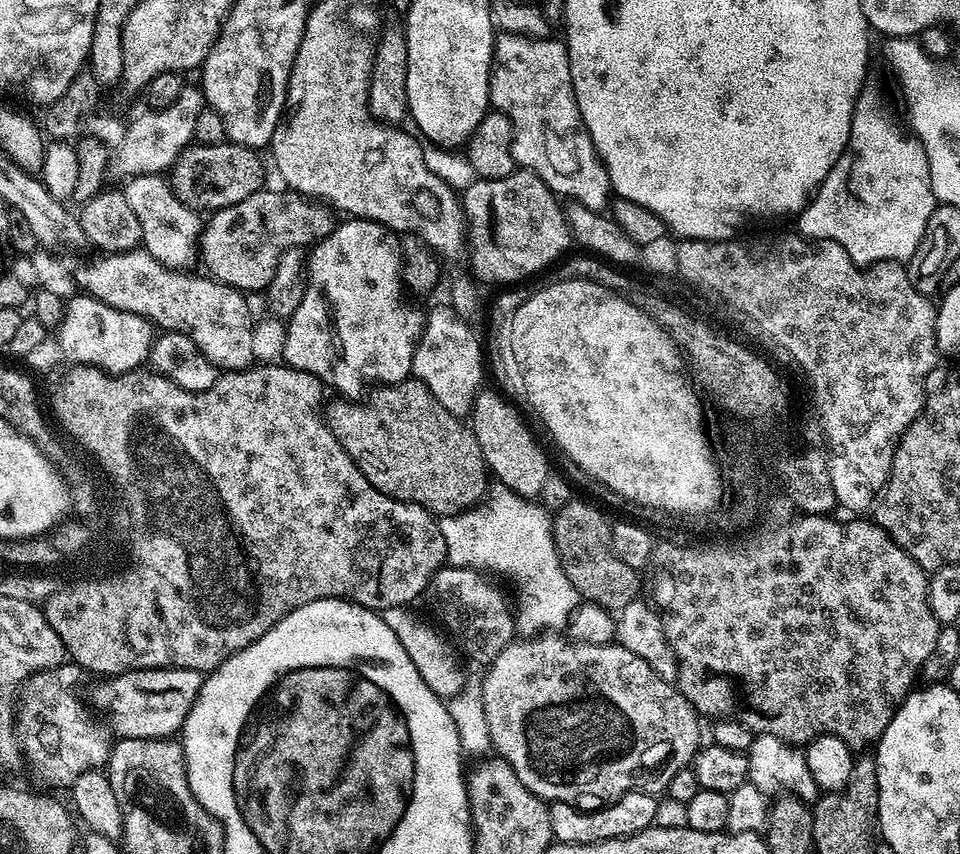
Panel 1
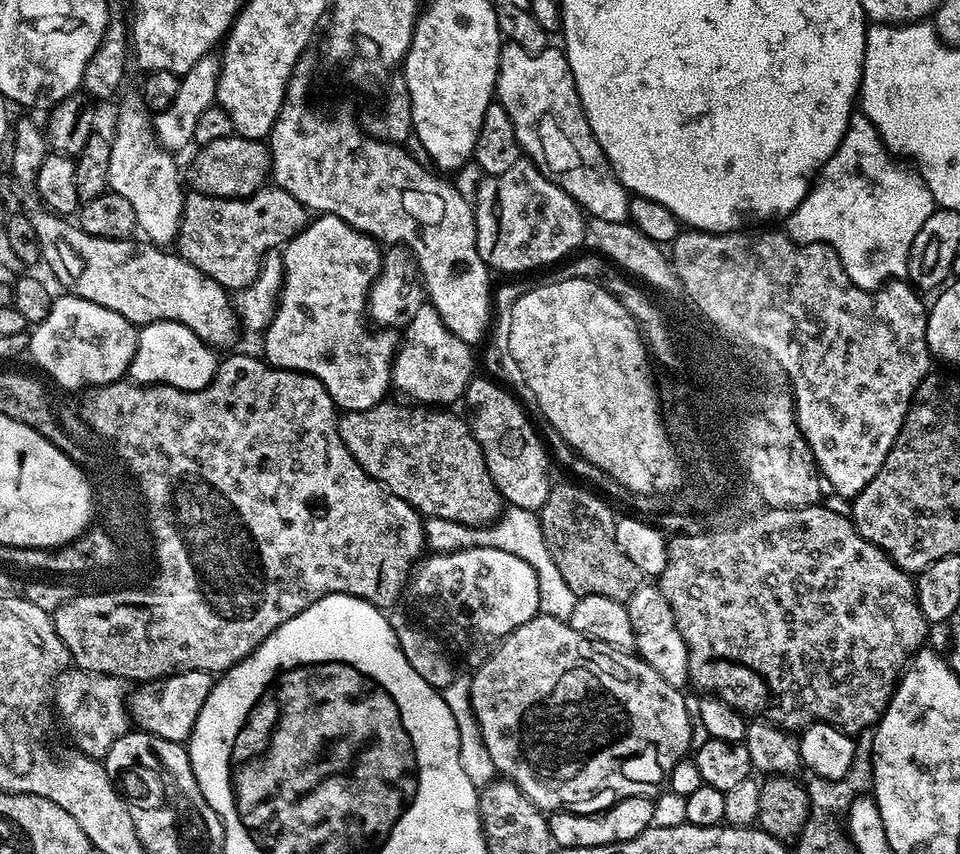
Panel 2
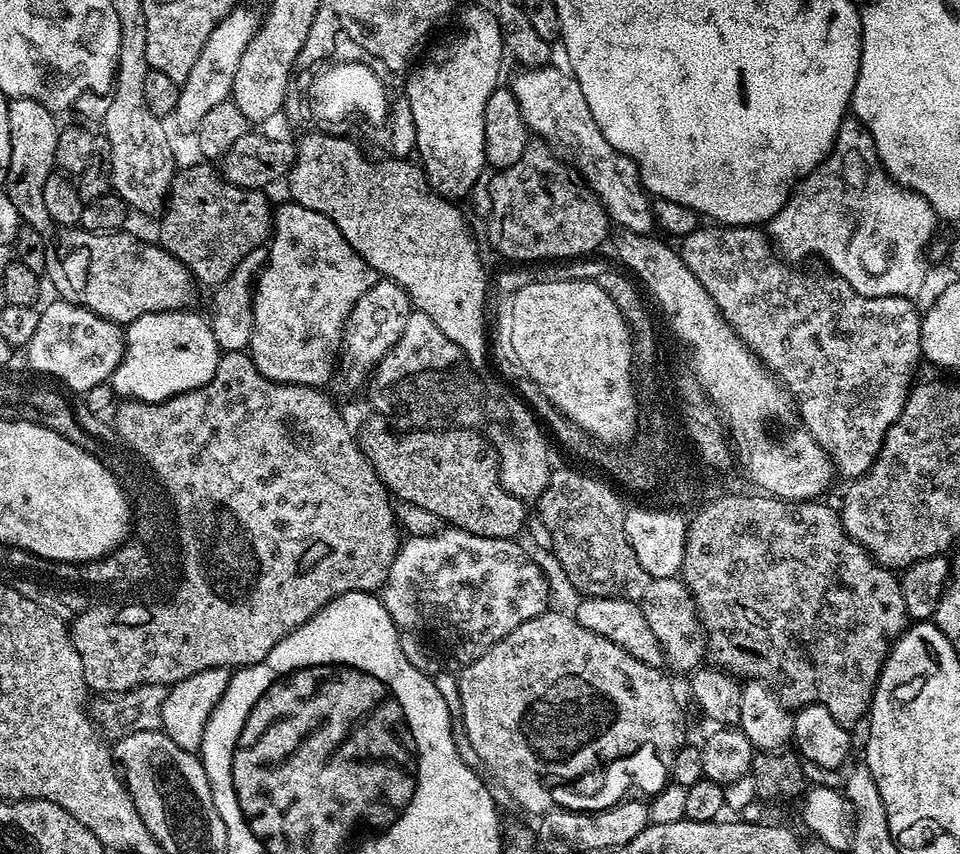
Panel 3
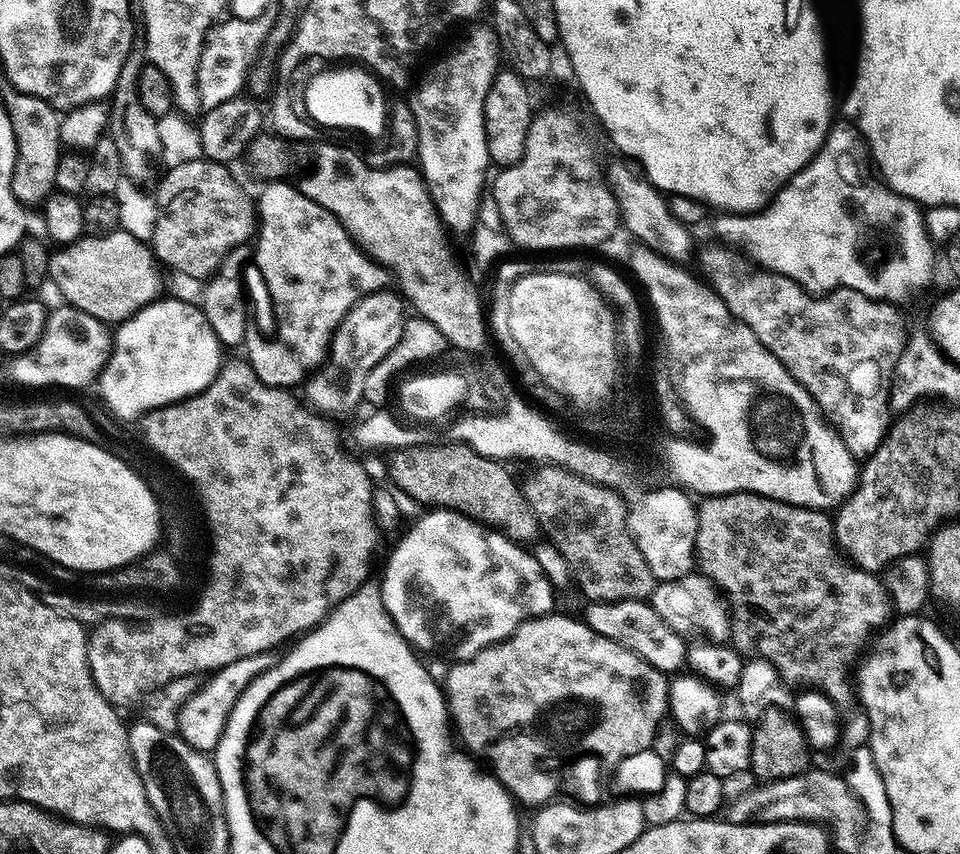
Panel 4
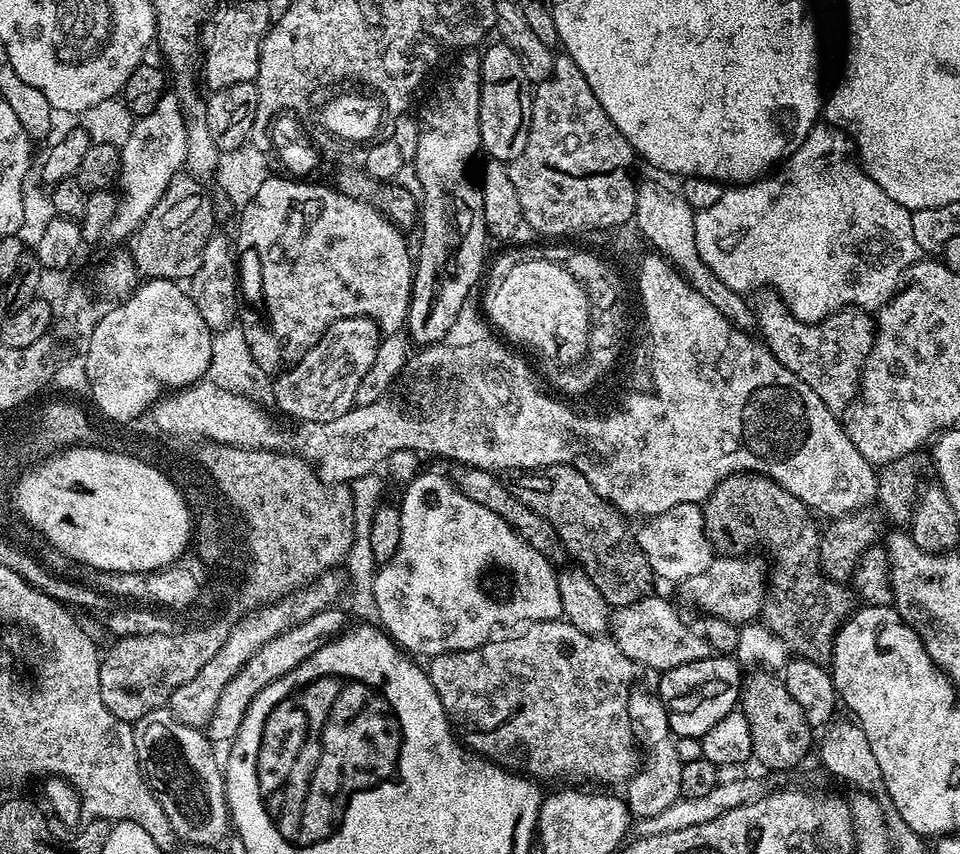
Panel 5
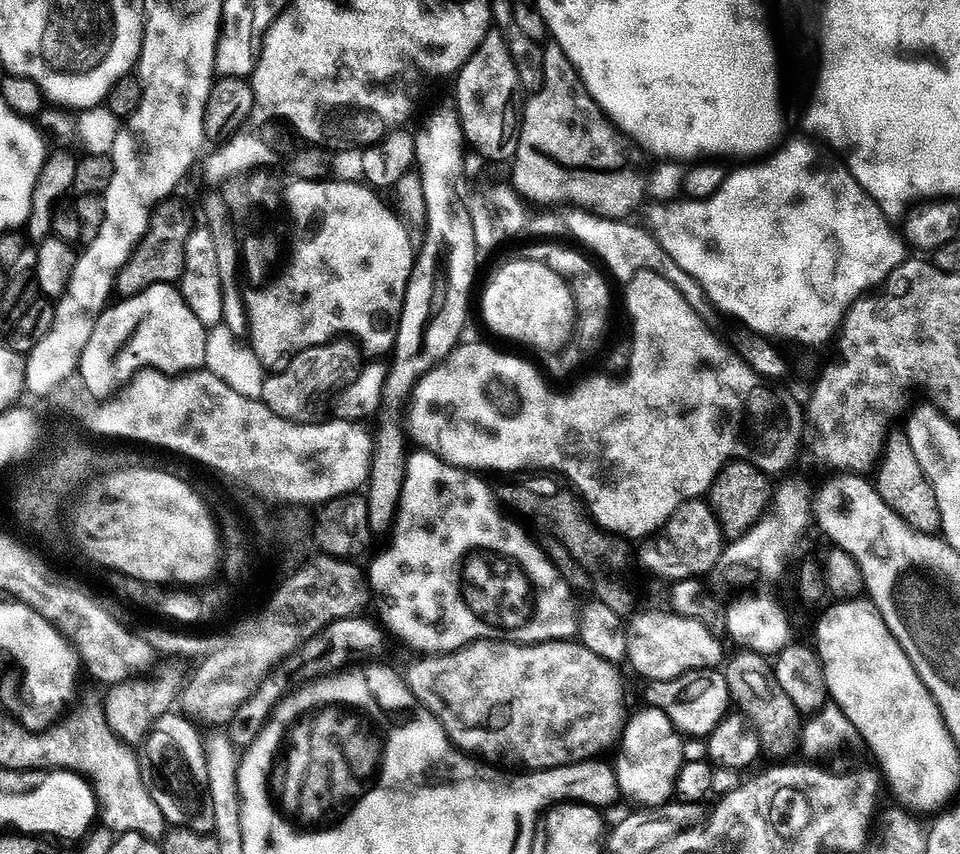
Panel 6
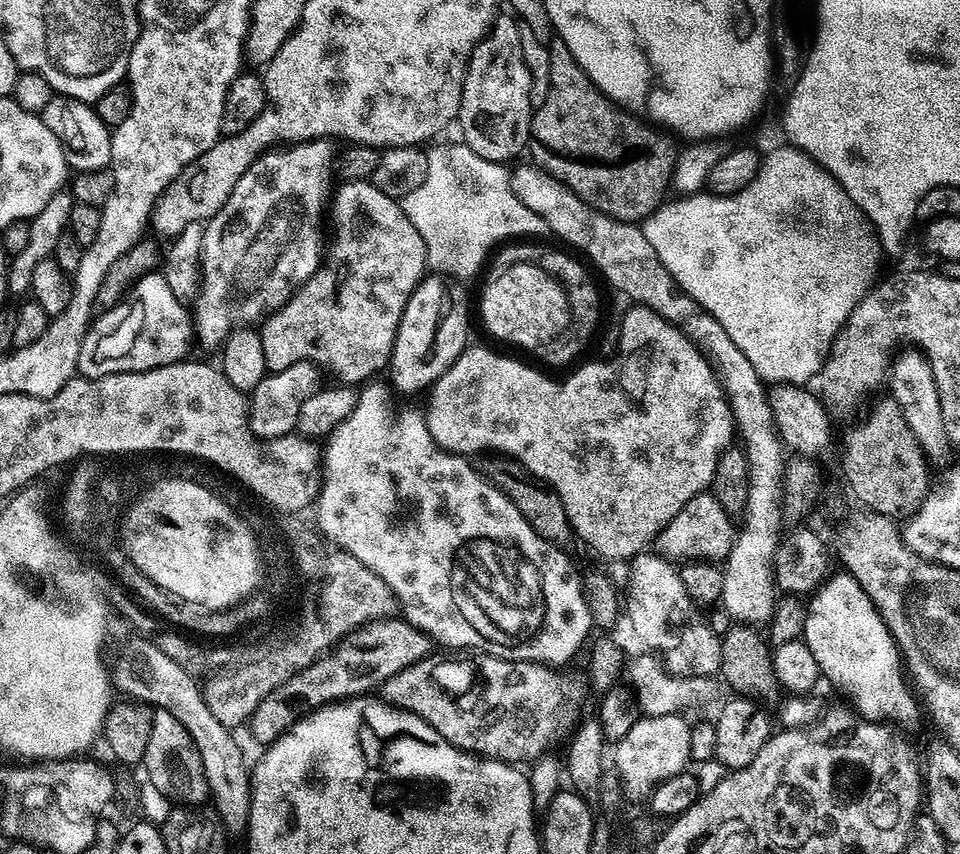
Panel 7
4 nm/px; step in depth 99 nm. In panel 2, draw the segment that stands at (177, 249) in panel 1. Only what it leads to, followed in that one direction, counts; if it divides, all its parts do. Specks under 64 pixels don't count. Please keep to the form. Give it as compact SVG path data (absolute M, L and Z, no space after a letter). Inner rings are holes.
M139 95L128 96L116 112L116 133L111 133L112 149L110 150L110 174L108 187L111 191L122 194L126 202L134 209L137 229L151 243L157 246L168 246L180 235L180 215L184 209L185 191L180 186L180 168L175 164L173 153L161 148L152 131L152 116Z

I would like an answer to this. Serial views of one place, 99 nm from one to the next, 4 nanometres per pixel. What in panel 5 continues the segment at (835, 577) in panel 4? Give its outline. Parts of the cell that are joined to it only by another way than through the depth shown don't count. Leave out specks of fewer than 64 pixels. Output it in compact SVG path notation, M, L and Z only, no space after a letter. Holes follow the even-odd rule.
M734 472L719 480L714 491L702 504L706 522L706 538L710 538L713 553L723 556L747 556L762 550L770 567L767 569L767 592L764 596L762 623L788 648L793 657L827 665L832 658L836 635L854 611L854 592L841 581L830 580L820 570L821 529L816 529L813 513L801 500L794 498L768 476L755 472Z

